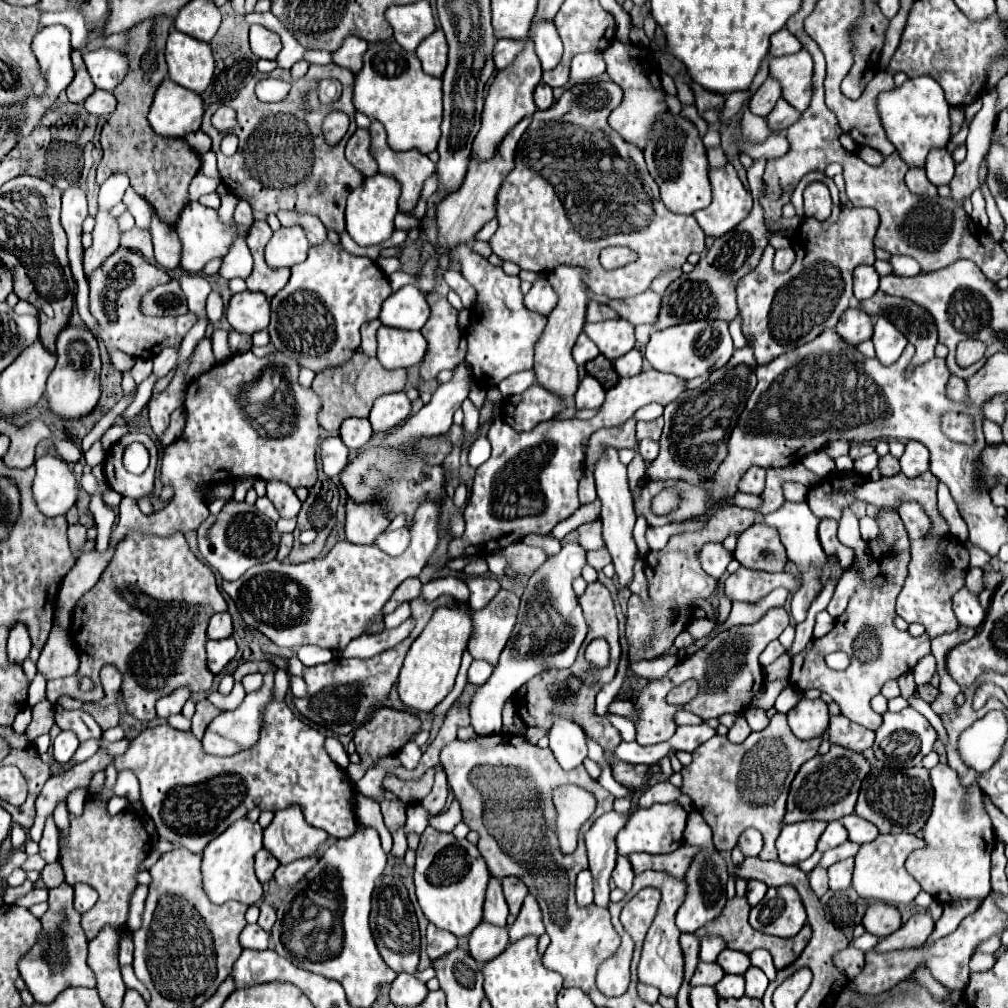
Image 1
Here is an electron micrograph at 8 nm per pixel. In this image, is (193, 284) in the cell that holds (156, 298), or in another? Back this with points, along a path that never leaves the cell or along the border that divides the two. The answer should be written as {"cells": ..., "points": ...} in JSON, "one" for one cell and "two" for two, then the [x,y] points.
{"cells":"two","points":[[178,281],[179,285],[181,286],[181,289],[183,290],[183,293],[186,295],[188,306]]}

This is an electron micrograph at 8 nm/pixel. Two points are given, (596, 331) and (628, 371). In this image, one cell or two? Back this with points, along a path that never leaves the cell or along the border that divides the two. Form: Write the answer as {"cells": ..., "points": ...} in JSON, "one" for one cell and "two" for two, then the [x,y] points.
{"cells":"two","points":[[613,362],[616,361],[619,357],[625,355],[625,353],[631,351],[631,349],[638,347]]}

